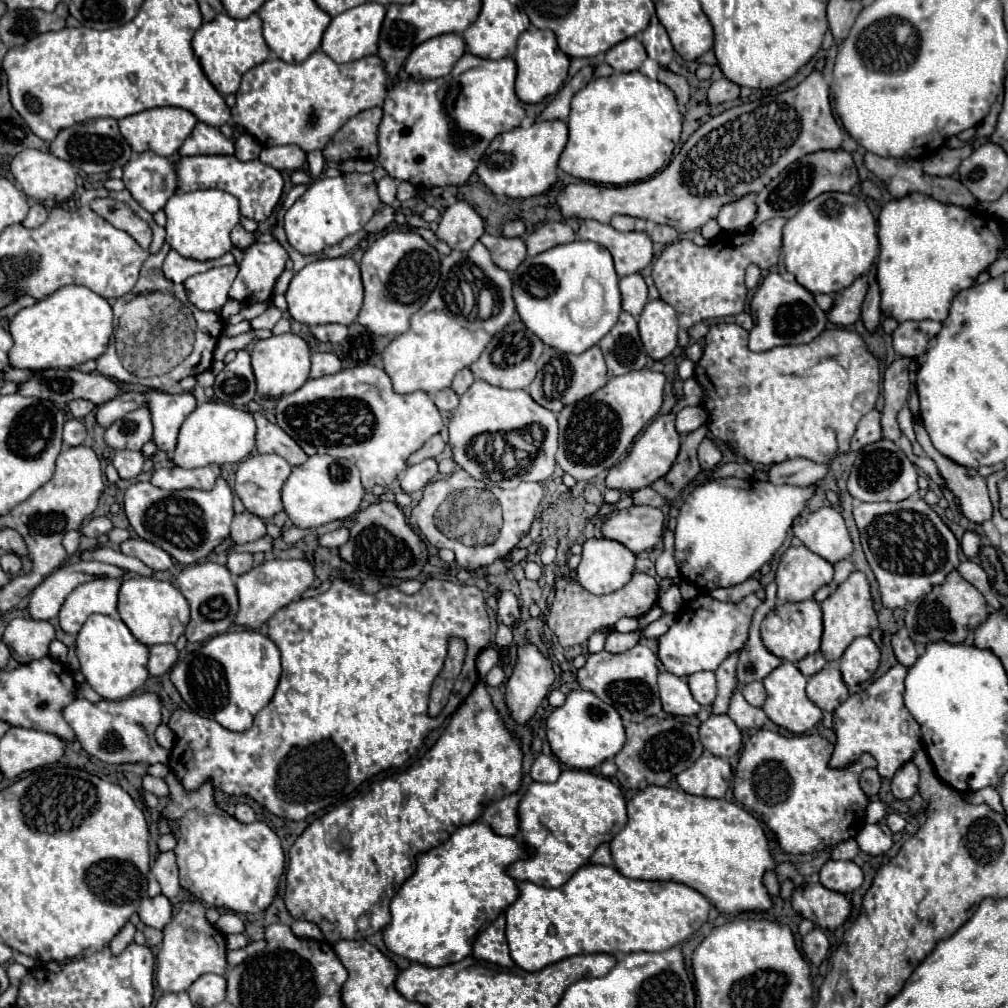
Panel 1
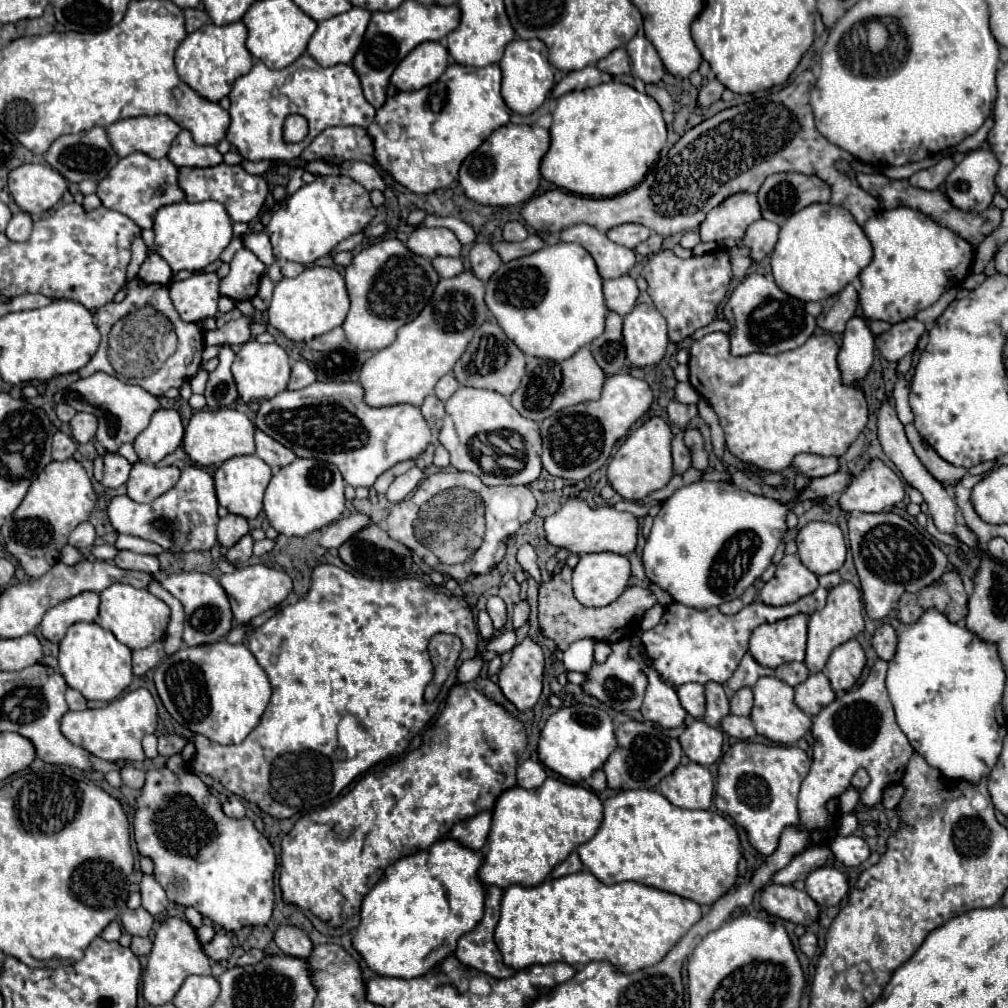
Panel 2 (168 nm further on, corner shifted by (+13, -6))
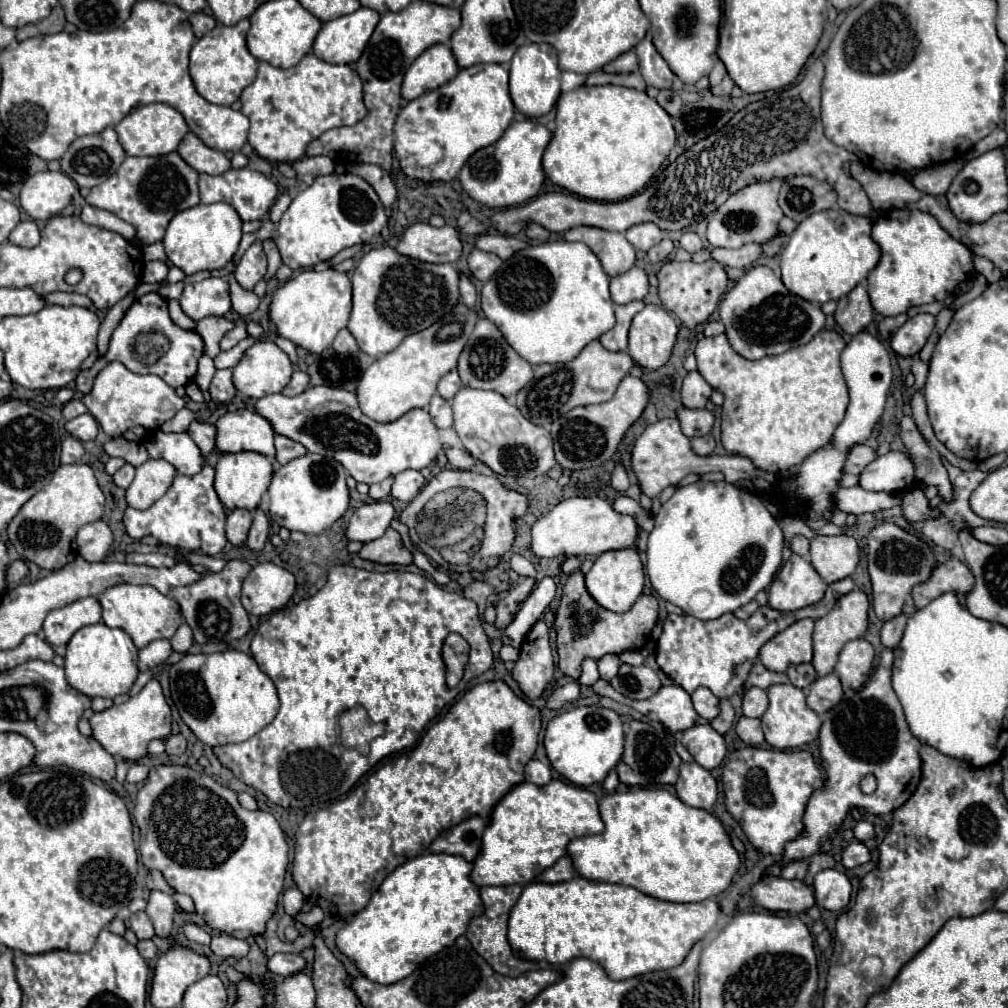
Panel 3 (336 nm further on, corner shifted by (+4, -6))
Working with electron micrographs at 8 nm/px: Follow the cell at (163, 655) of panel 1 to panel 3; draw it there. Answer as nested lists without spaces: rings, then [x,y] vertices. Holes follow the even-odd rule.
[[[154,640],[154,642],[150,642],[146,648],[140,650],[140,660],[138,660],[140,672],[152,670],[152,668],[164,664],[170,658],[172,652],[174,650],[172,650],[168,640]]]

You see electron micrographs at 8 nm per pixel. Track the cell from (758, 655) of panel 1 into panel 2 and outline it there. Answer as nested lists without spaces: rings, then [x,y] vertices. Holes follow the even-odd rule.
[[[745,654],[743,660],[741,660],[741,664],[739,664],[739,668],[737,668],[737,670],[733,672],[733,676],[729,678],[727,686],[729,686],[731,690],[739,690],[739,688],[745,688],[745,686],[753,688],[761,676],[773,676],[773,674],[775,674],[775,672],[773,672],[771,668],[763,668],[761,664],[757,664],[757,662],[753,660],[751,654]]]

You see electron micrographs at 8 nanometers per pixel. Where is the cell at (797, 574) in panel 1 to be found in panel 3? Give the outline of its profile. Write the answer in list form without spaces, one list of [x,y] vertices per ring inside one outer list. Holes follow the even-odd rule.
[[[792,554],[768,588],[768,604],[782,612],[798,610],[816,604],[824,596],[826,586],[808,560]]]

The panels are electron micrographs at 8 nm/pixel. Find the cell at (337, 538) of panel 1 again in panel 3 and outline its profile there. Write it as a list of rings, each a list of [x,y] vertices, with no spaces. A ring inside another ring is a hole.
[[[372,502],[360,506],[346,528],[346,538],[350,542],[370,542],[380,538],[396,516],[390,502]]]

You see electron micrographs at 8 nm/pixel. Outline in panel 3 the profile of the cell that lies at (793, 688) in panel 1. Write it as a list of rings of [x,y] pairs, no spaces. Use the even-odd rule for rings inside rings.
[[[772,684],[766,692],[768,692],[770,706],[762,716],[762,730],[770,746],[786,750],[786,748],[798,748],[810,744],[818,738],[822,718],[808,708],[804,692],[800,688],[796,688],[794,684]]]

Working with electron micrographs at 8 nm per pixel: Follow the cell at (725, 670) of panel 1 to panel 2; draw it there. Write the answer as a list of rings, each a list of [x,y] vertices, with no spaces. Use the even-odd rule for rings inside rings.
[[[709,682],[705,686],[707,696],[707,712],[703,716],[703,722],[709,726],[719,726],[719,722],[729,714],[729,700],[723,692],[723,686],[717,682]]]

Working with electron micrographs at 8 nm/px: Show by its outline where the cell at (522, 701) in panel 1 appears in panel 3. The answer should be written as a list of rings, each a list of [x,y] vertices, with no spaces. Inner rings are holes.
[[[538,620],[526,634],[520,658],[512,670],[512,678],[518,682],[520,690],[530,698],[540,698],[548,682],[554,676],[554,656],[548,638],[548,626]]]

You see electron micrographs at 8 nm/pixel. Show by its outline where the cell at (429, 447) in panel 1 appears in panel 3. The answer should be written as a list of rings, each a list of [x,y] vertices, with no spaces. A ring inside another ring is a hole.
[[[390,476],[390,478],[386,478],[386,480],[378,482],[378,484],[372,484],[368,496],[372,500],[384,500],[384,498],[388,498],[390,496],[390,488],[392,488],[392,482],[394,482],[394,476]]]

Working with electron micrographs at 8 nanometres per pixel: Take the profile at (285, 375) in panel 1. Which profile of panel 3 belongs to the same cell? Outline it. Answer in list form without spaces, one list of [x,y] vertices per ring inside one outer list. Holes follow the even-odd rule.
[[[256,342],[250,346],[242,360],[234,366],[234,386],[248,398],[262,398],[264,394],[282,392],[290,382],[294,366],[274,342]]]

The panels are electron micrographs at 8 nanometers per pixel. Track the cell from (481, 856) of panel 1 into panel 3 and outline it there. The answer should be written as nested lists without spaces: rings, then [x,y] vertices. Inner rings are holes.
[[[434,852],[404,862],[390,876],[386,876],[386,880],[370,898],[368,906],[356,916],[352,916],[348,924],[338,932],[336,936],[338,948],[356,962],[356,966],[368,980],[374,980],[378,984],[394,984],[410,976],[430,956],[454,944],[454,940],[466,932],[474,916],[482,916],[480,892],[478,886],[470,880],[472,866],[474,864],[464,860],[462,856],[434,854]]]

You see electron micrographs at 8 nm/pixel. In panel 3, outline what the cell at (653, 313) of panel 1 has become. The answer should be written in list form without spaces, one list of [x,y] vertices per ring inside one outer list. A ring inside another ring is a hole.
[[[648,304],[632,320],[628,336],[628,354],[642,366],[656,370],[670,360],[678,326],[672,314],[662,306]]]

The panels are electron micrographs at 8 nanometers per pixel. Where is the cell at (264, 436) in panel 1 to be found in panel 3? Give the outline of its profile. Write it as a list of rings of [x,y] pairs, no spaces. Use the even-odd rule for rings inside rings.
[[[274,436],[274,446],[276,446],[276,460],[282,466],[294,458],[306,454],[306,448],[302,444],[298,444],[286,436]]]

